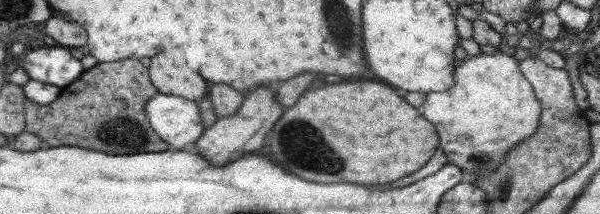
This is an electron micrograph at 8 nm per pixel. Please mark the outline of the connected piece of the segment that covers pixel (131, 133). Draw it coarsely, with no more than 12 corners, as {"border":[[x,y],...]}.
{"border":[[138,59],[98,63],[49,105],[24,99],[47,147],[171,151]]}

